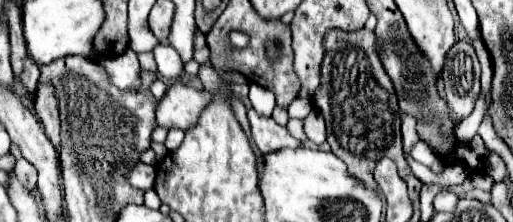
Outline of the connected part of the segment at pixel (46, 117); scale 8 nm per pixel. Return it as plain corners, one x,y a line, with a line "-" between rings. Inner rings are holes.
38,84
34,110
40,122
44,124
48,140
54,144
56,152
60,152
60,118
58,118
58,102
56,102
56,94
52,86

